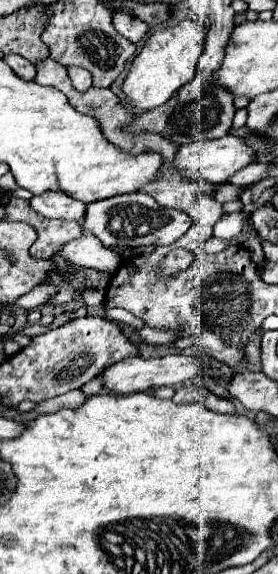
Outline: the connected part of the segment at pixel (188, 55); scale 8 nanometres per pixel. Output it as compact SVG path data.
M185 19L181 21L181 25L155 31L147 39L141 53L133 59L131 69L121 85L123 93L129 97L129 103L135 107L135 111L149 111L163 105L179 87L193 79L197 61L205 47L205 37L207 35L201 25L197 25L191 19Z

